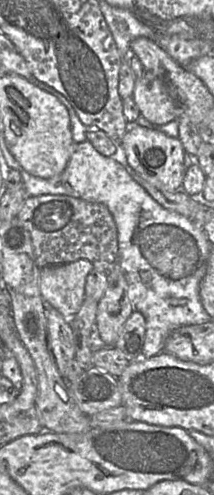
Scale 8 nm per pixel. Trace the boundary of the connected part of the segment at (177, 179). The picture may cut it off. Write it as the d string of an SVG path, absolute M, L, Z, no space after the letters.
M128 122L128 129L120 144L127 165L153 186L170 192L183 191L186 173L185 150L178 138Z

